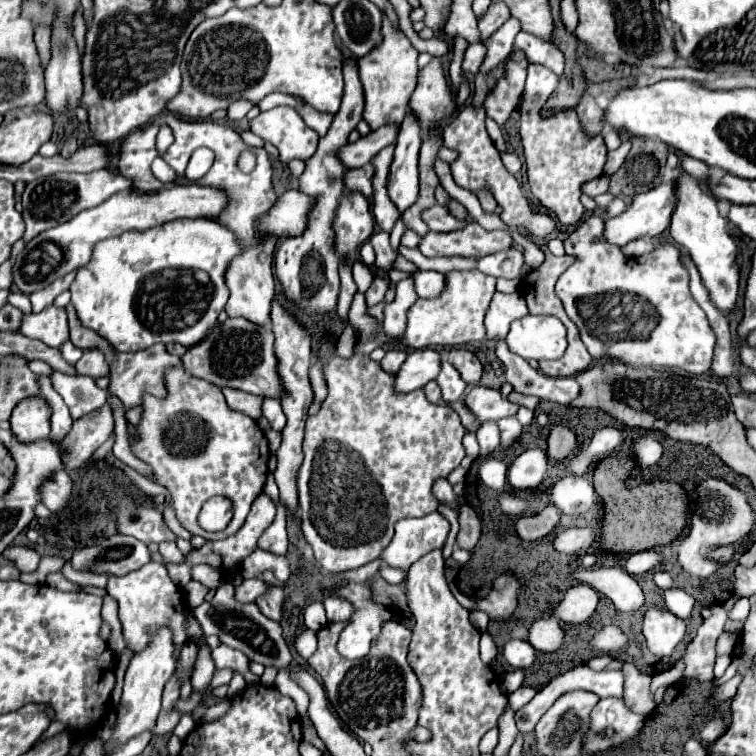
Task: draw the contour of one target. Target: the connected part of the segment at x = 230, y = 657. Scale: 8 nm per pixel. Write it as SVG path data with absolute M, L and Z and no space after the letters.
M220 644L218 648L212 648L210 654L212 654L212 660L214 660L216 670L232 668L232 670L240 672L244 678L246 678L246 676L254 676L254 674L248 670L248 662L250 662L250 660L248 660L242 652L234 650L234 648L226 646L226 644Z

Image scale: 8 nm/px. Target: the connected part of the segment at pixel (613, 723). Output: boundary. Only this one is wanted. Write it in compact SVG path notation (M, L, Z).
M604 698L592 710L592 730L586 752L600 752L638 736L644 718L626 708L622 698Z

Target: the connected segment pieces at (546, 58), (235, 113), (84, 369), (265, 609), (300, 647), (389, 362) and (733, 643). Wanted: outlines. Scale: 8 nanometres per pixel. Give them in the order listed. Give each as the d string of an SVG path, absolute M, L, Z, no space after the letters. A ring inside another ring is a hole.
M524 30L516 36L516 42L514 42L514 50L524 50L526 52L526 58L528 62L534 62L534 64L542 64L546 68L550 68L552 72L556 72L558 76L562 74L564 70L564 54L562 50L552 44L552 42L546 42L534 34L526 34Z
M238 100L238 102L234 102L232 106L228 106L228 118L230 118L230 120L242 120L252 106L254 106L252 102Z
M86 350L76 364L76 372L80 376L90 376L94 380L108 376L108 364L104 360L104 354L100 350Z
M270 586L270 592L262 598L258 598L256 604L266 618L280 622L282 620L282 606L284 606L284 590Z
M304 630L302 634L298 634L296 636L296 652L304 658L304 660L308 660L312 654L314 654L314 650L318 648L316 646L316 634L312 632L312 630Z
M388 352L388 354L384 356L384 360L380 362L380 366L382 366L386 372L396 374L396 372L400 370L400 366L402 366L404 360L406 360L406 354L404 354L404 352Z
M723 631L716 642L716 654L718 656L734 656L740 650L740 638L732 632Z

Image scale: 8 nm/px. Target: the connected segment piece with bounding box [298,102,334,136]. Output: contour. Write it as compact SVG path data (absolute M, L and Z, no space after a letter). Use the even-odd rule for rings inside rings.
M302 102L302 104L298 106L298 112L300 112L302 120L304 120L310 128L314 128L320 136L324 136L324 134L328 132L330 122L332 122L332 118L334 118L334 114L330 114L330 112L314 110L314 106L310 106L308 102Z

